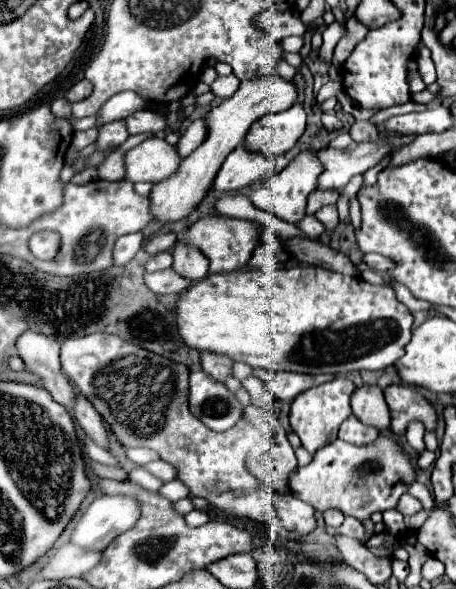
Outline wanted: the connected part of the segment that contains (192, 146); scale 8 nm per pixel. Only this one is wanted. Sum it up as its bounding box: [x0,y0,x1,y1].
[179,118,207,158]

